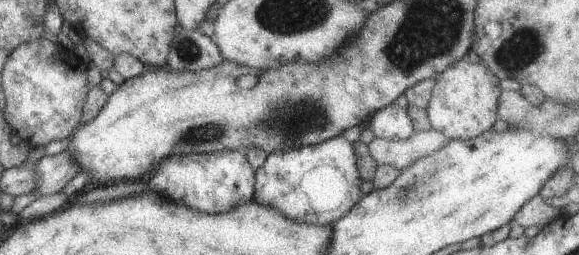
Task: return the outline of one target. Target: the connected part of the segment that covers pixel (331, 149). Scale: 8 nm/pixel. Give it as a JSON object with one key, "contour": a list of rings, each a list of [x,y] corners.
{"contour":[[[342,133],[321,144],[276,152],[267,155],[266,161],[255,170],[255,192],[253,201],[260,205],[271,207],[298,223],[330,226],[345,216],[354,207],[363,193],[360,185],[363,183],[353,142],[348,141]]]}

